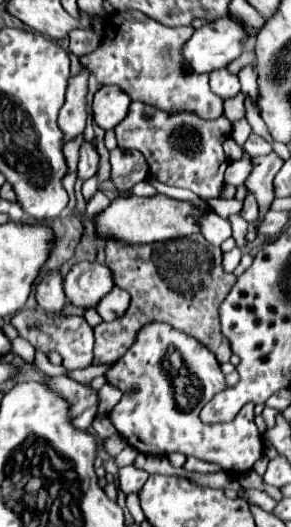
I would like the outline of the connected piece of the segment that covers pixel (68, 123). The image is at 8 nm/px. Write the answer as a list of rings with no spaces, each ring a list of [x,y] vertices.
[[[82,69],[80,75],[70,79],[70,85],[68,85],[68,91],[66,91],[66,103],[60,109],[60,117],[58,117],[58,127],[64,133],[62,143],[74,139],[86,127],[86,117],[88,117],[88,111],[86,111],[88,77],[90,77],[90,73],[86,69]]]

